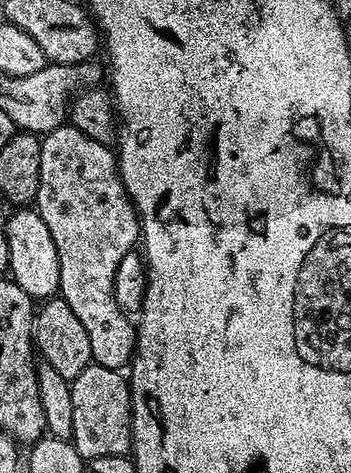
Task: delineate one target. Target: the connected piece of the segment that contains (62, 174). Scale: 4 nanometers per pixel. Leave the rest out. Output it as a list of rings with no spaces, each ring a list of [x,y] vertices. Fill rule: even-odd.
[[[70,123],[43,134],[40,146],[42,171],[34,208],[42,223],[46,223],[50,239],[54,239],[54,247],[58,251],[59,296],[70,303],[70,311],[78,315],[86,336],[90,338],[93,362],[102,367],[123,370],[136,351],[136,327],[129,314],[123,313],[114,299],[114,271],[118,271],[122,255],[133,252],[141,240],[140,218],[136,216],[136,209],[124,189],[120,166],[115,152],[109,146],[90,139],[90,135],[82,135],[82,131],[78,131]]]

